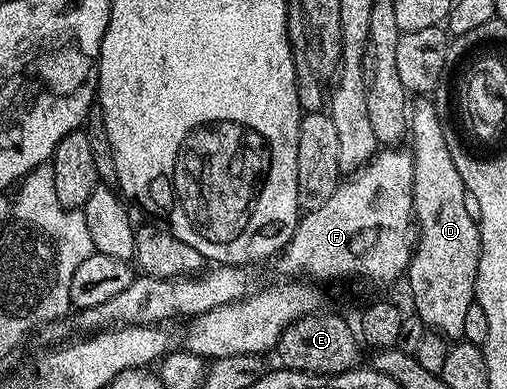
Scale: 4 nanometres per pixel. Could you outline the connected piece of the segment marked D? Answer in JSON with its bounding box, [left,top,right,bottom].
[405,100,481,340]

